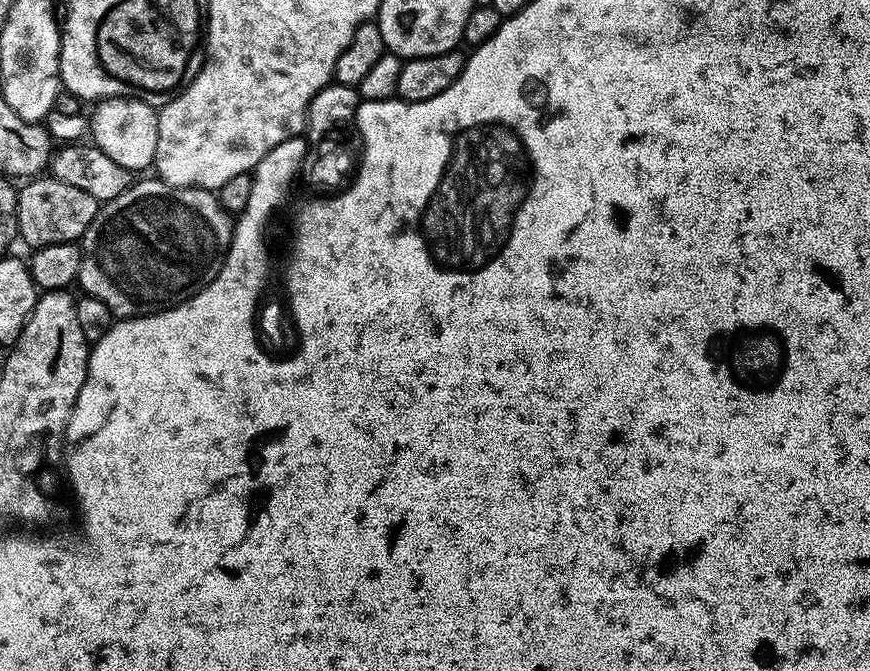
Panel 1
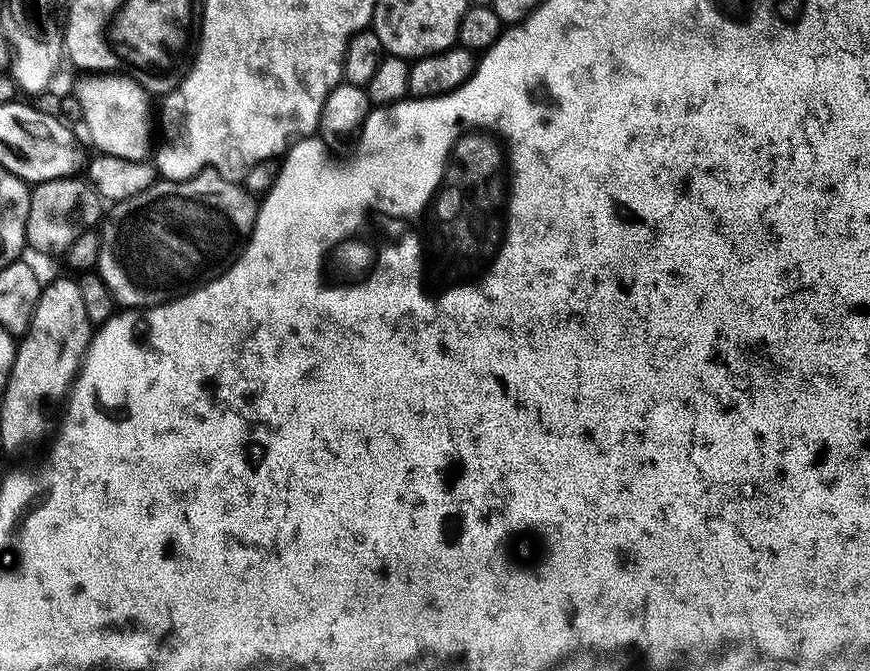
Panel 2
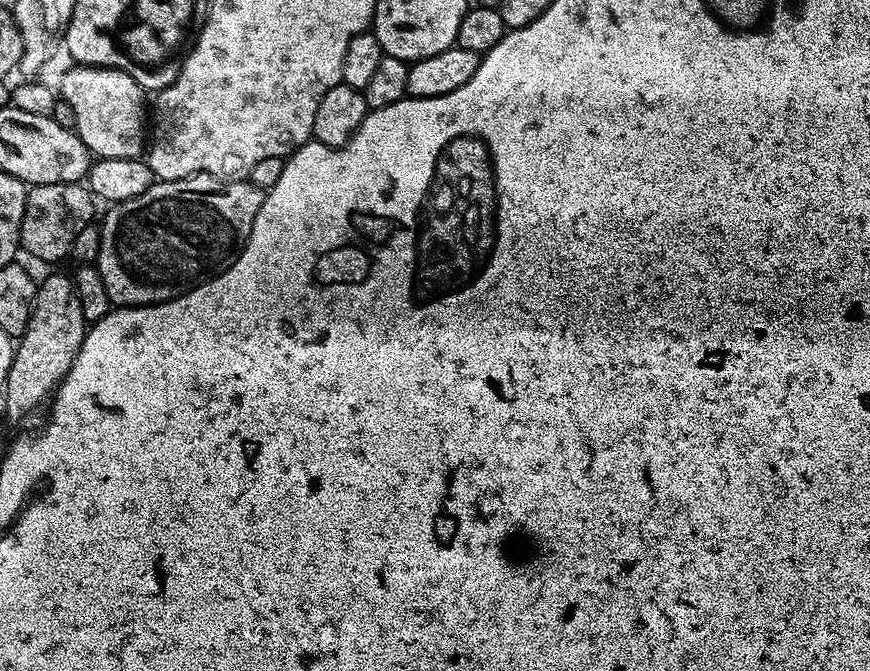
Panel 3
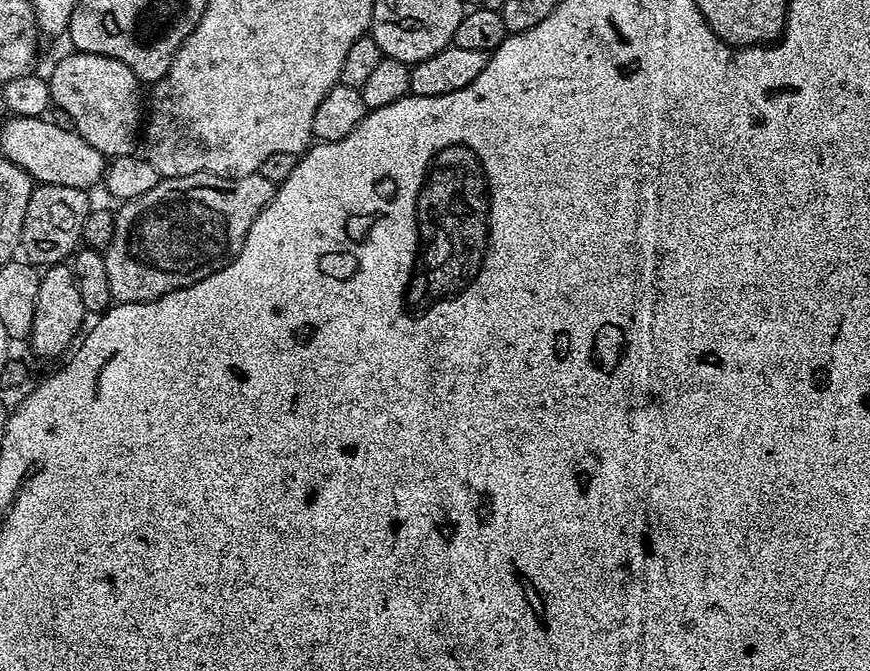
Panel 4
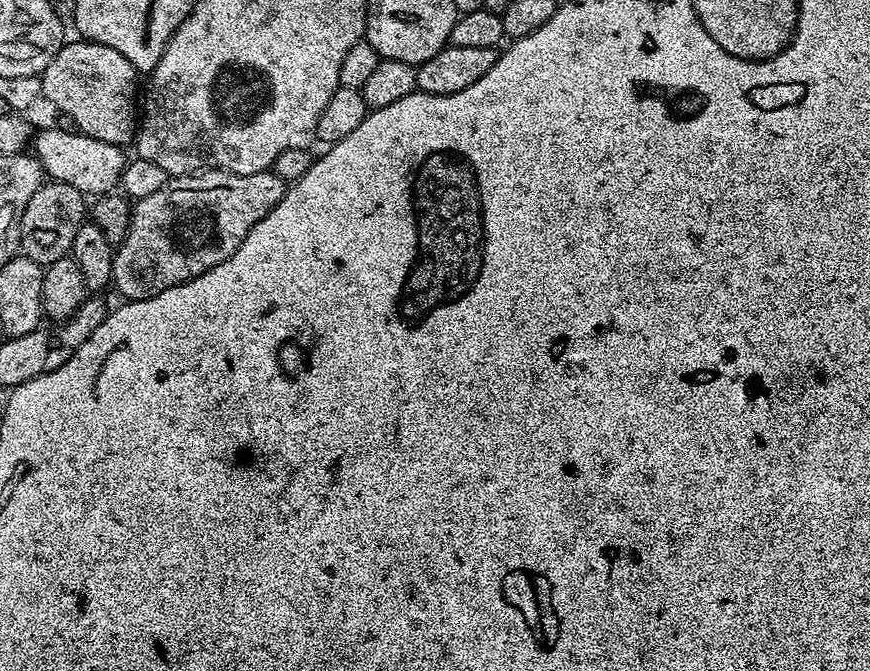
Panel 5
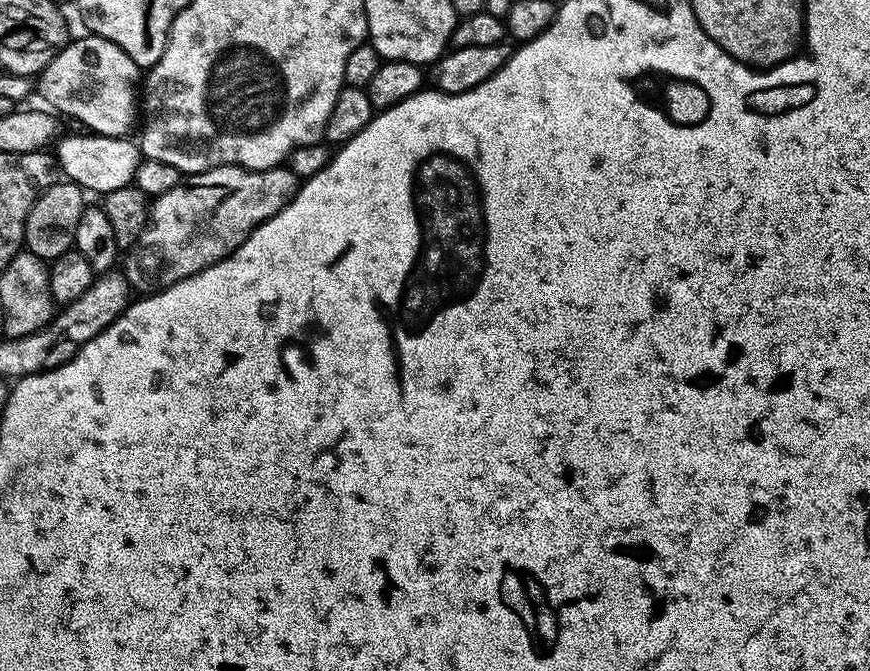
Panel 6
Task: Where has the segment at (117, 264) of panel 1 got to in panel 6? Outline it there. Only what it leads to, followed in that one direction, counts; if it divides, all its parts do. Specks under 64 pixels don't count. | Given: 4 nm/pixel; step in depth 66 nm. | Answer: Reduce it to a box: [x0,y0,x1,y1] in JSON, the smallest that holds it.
[122,164,301,294]

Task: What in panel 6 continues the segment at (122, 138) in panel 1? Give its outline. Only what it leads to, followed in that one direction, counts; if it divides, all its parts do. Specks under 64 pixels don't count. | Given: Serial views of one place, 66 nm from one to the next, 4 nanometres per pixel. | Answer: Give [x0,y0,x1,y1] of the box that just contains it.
[36,34,140,137]

